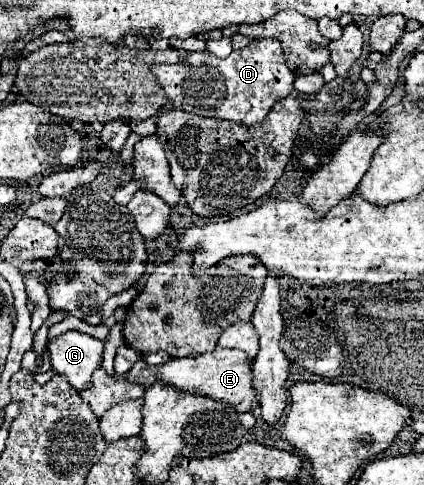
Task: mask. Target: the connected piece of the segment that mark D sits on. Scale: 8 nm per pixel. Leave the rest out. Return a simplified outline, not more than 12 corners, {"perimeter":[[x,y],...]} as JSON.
{"perimeter":[[276,38],[152,72],[176,108],[262,122],[294,90]]}

